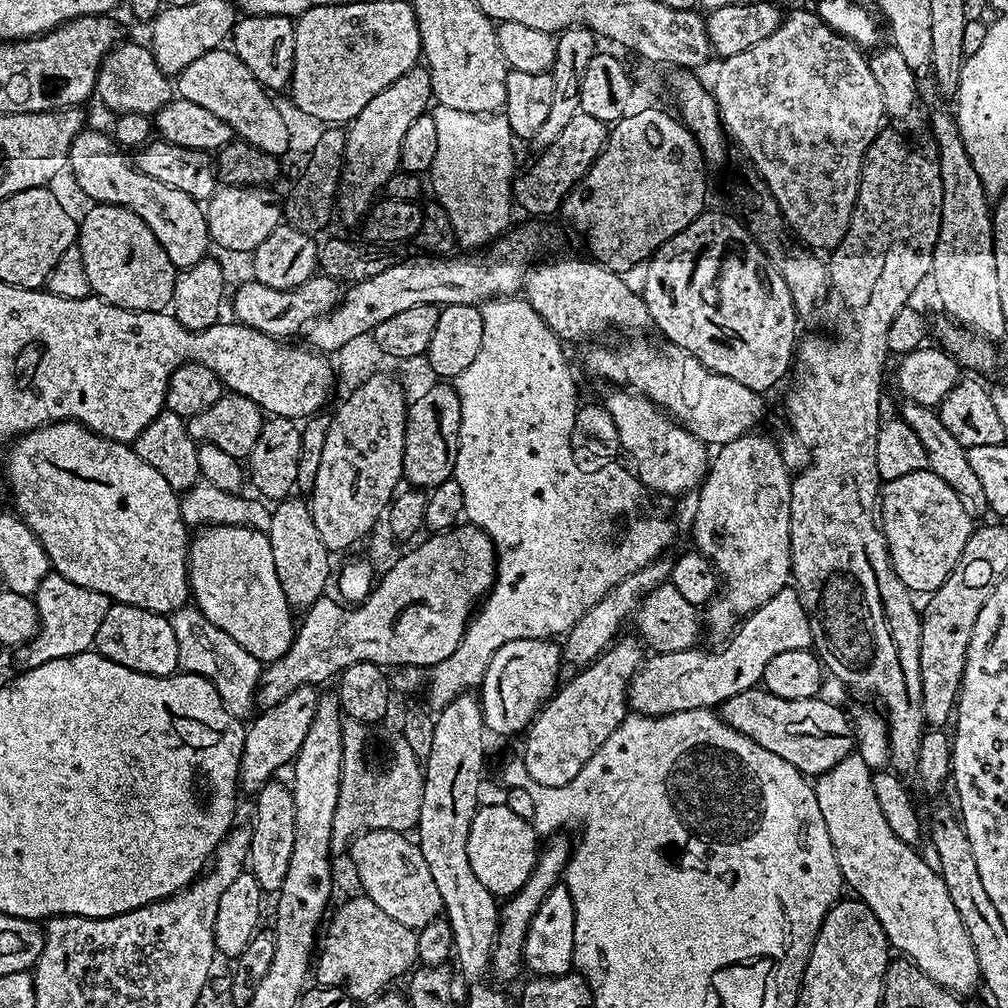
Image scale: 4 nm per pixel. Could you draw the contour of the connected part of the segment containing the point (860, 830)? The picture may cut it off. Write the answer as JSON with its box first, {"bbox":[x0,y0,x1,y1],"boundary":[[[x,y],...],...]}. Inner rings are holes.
{"bbox":[814,754,981,998],"boundary":[[[853,754],[842,758],[842,762],[838,762],[838,766],[834,766],[830,770],[826,770],[820,776],[815,777],[814,787],[816,797],[818,798],[818,806],[822,809],[822,819],[826,822],[826,830],[830,830],[830,842],[834,846],[834,854],[838,858],[838,866],[840,872],[844,875],[844,883],[850,889],[853,888],[855,895],[862,902],[866,902],[866,906],[870,906],[870,910],[874,910],[874,918],[878,918],[878,922],[882,926],[882,930],[886,934],[889,945],[893,949],[896,948],[901,957],[907,958],[918,966],[918,970],[922,970],[922,974],[926,974],[930,978],[934,978],[934,982],[938,982],[938,986],[942,986],[946,990],[956,993],[961,998],[968,998],[968,995],[977,987],[981,987],[980,967],[978,966],[978,954],[974,954],[974,945],[970,942],[970,934],[966,934],[966,926],[962,926],[962,918],[958,918],[958,910],[954,906],[954,901],[950,899],[950,890],[946,890],[946,882],[940,877],[939,871],[931,863],[927,864],[922,857],[916,853],[917,849],[913,845],[902,842],[902,838],[894,835],[894,830],[890,830],[890,826],[886,823],[886,818],[882,814],[881,808],[878,806],[878,798],[874,796],[874,782],[872,781],[873,769],[866,766],[866,762],[858,754]]]}

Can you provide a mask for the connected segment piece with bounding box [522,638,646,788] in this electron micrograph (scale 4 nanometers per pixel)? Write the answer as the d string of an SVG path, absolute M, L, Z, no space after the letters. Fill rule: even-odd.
M617 639L597 660L579 669L573 680L565 679L528 725L523 737L522 759L533 785L565 788L566 782L576 780L578 770L594 758L602 742L606 742L606 738L610 738L629 715L628 684L644 663L646 652L639 639L624 639Z

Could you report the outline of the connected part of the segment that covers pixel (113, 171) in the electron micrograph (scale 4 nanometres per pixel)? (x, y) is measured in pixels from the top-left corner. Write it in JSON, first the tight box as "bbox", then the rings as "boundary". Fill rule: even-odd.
{"bbox":[68,130,210,270],"boundary":[[[85,130],[76,135],[70,146],[68,168],[77,186],[89,196],[89,201],[117,204],[138,214],[138,218],[154,230],[154,238],[158,238],[166,250],[166,258],[170,258],[177,270],[192,267],[207,257],[210,252],[207,218],[198,201],[182,190],[166,186],[166,182],[150,178],[150,174],[142,174],[135,163],[123,155],[127,156],[107,131]]]}

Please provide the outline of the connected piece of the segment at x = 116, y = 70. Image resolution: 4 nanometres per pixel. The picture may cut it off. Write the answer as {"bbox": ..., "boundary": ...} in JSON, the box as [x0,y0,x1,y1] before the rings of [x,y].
{"bbox":[95,42,174,117],"boundary":[[[121,42],[106,54],[98,70],[95,95],[112,111],[112,114],[129,112],[151,117],[174,96],[173,81],[160,69],[147,47]]]}

